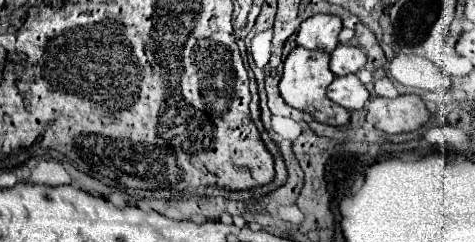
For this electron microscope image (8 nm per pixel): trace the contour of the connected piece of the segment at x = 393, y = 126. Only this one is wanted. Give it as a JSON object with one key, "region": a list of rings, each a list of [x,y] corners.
{"region":[[[406,94],[398,98],[370,100],[366,120],[386,134],[402,134],[424,126],[430,120],[430,114],[420,96]]]}

